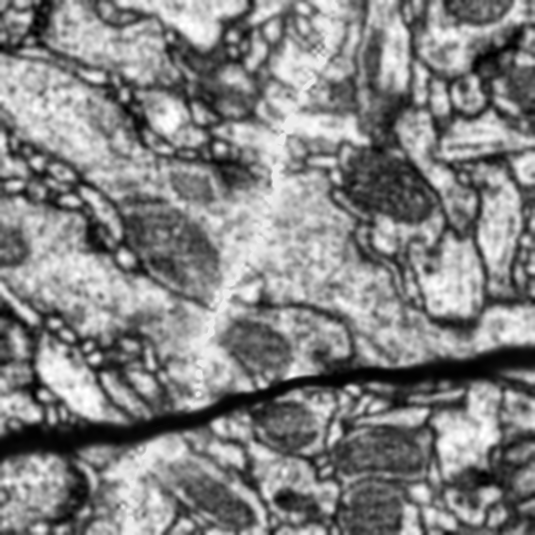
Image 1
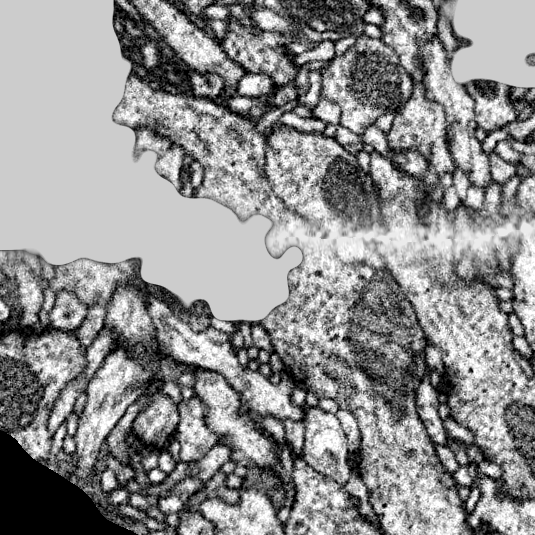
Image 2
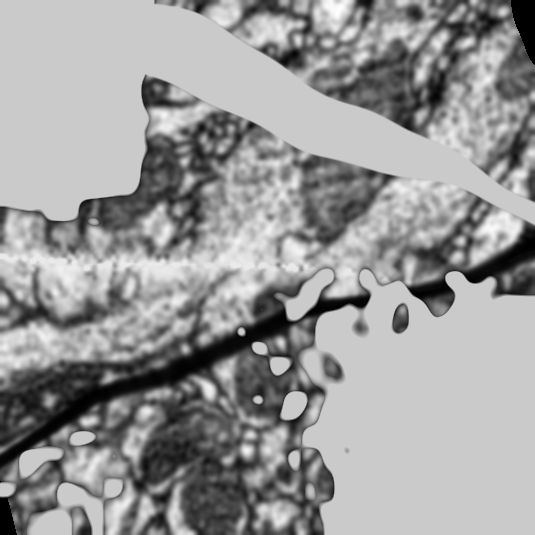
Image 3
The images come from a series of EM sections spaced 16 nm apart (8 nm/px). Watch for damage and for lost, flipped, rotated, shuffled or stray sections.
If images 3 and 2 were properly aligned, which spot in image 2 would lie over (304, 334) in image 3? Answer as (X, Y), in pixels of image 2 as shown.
(403, 143)

